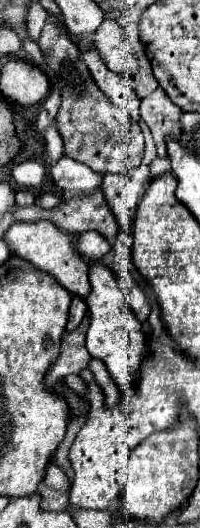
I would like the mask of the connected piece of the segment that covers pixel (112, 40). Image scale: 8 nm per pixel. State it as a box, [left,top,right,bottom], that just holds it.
[66,20,138,76]

